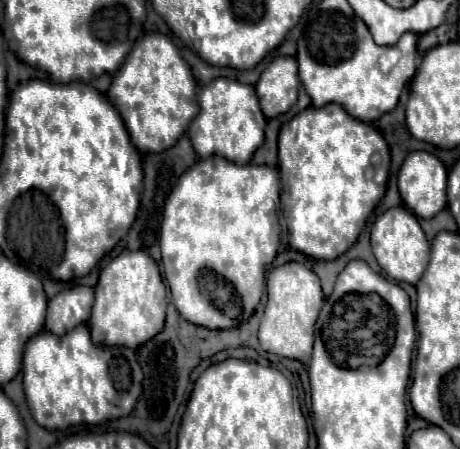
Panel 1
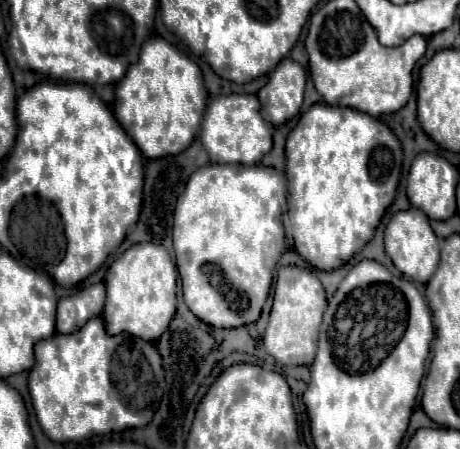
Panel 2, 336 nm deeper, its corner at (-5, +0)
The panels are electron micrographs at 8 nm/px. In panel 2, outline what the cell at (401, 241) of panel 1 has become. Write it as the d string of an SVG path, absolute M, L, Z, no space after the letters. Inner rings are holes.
M417 208L397 212L385 228L385 252L401 274L425 284L439 264L439 240L429 226L429 218Z

